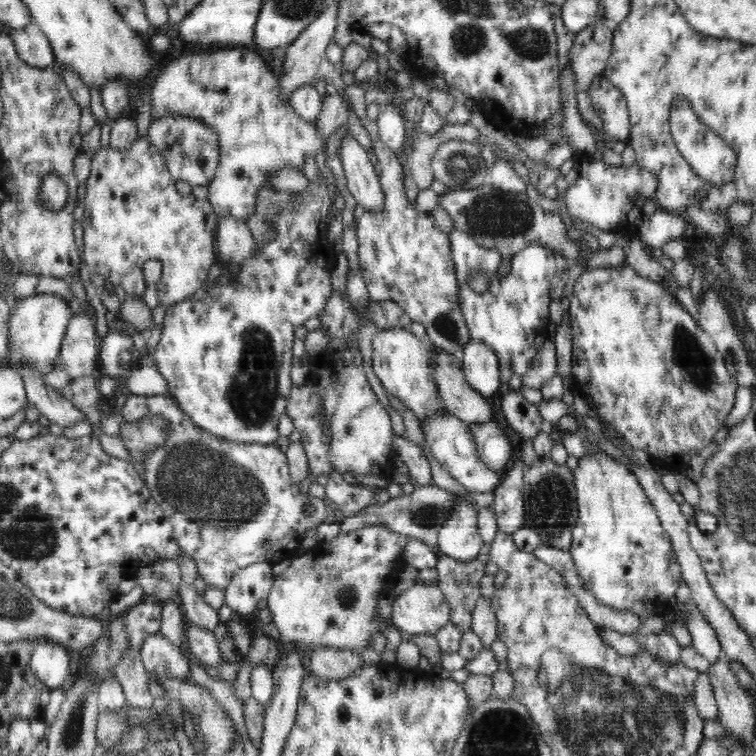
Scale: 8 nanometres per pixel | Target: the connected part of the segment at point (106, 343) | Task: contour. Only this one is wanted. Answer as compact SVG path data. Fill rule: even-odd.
M110 332L99 343L100 372L110 377L126 377L132 370L132 337L127 332Z

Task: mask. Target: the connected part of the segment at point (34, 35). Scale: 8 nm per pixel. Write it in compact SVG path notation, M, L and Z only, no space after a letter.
M34 18L26 30L11 30L7 33L12 35L17 53L29 66L33 68L56 67L53 50L47 36L42 33Z

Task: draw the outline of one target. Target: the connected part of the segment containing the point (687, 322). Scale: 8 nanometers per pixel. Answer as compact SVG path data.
M626 261L619 267L600 267L592 270L585 270L583 274L576 280L574 292L569 297L569 314L571 317L572 327L572 372L574 378L575 390L584 395L592 397L596 409L598 409L598 417L600 421L610 425L612 429L618 431L618 437L624 437L624 441L633 446L635 449L644 450L648 456L660 458L666 462L666 458L676 458L680 454L698 454L700 450L706 448L713 441L713 436L725 426L725 418L733 409L735 396L737 392L738 381L730 376L724 357L720 351L716 349L716 343L712 341L712 337L702 329L696 320L692 318L690 312L680 304L677 297L668 290L668 287L656 283L650 278L640 276L638 272Z

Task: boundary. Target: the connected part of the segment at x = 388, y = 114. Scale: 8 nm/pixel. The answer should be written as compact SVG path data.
M393 104L382 105L379 108L379 116L376 121L376 128L380 141L395 151L406 143L405 118Z

